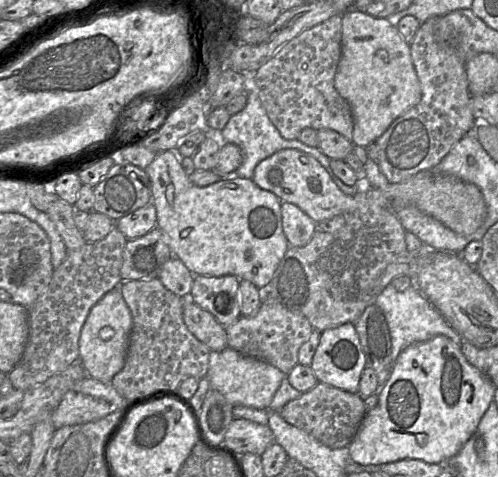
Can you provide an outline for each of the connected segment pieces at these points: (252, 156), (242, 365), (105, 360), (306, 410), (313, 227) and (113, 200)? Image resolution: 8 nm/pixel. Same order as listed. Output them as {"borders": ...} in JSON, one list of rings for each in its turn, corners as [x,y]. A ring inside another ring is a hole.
{"borders":[[[[254,80],[253,85],[248,87],[245,108],[237,114],[230,116],[229,121],[221,133],[214,133],[214,136],[222,143],[232,143],[241,149],[243,153],[243,162],[236,170],[236,176],[238,177],[251,179],[254,174],[254,169],[259,162],[284,149],[299,150],[311,155],[324,167],[331,178],[336,177],[330,168],[330,158],[323,154],[319,148],[307,146],[297,139],[287,140],[281,136],[278,129],[267,116],[266,111],[260,102],[258,90],[254,87]]],[[[227,347],[221,351],[210,352],[209,367],[205,377],[209,381],[210,389],[222,394],[231,405],[267,410],[284,375],[271,364]]],[[[120,282],[108,291],[89,311],[79,337],[79,357],[88,376],[111,383],[126,362],[132,329],[131,312],[122,296]]],[[[321,382],[276,412],[287,423],[305,431],[331,449],[348,446],[367,413],[364,399],[358,393],[350,393]]],[[[281,202],[281,223],[289,246],[306,245],[317,230],[317,222],[288,202]]],[[[130,163],[114,164],[93,187],[93,211],[118,220],[152,202],[147,173]]]]}

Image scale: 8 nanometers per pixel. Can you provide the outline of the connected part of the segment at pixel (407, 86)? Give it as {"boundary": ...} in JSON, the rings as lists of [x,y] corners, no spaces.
{"boundary":[[[353,8],[348,9],[342,14],[342,40],[341,40],[341,58],[334,76],[335,89],[339,95],[349,104],[352,117],[353,117],[353,135],[352,143],[365,148],[370,143],[375,142],[391,125],[391,123],[403,115],[412,107],[416,106],[421,100],[421,86],[419,79],[417,77],[412,59],[410,45],[402,38],[397,30],[397,27],[391,25],[391,23],[386,18],[377,18],[366,13],[357,11]]]}

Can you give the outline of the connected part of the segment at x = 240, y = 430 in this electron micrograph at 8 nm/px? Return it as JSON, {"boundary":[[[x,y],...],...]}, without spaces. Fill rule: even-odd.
{"boundary":[[[234,419],[224,436],[224,444],[239,454],[261,456],[272,443],[274,436],[268,425],[246,419]]]}

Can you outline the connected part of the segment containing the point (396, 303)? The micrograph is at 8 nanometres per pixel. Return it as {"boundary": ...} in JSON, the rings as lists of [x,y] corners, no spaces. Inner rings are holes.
{"boundary":[[[388,284],[376,297],[375,305],[382,311],[388,325],[393,365],[404,349],[438,335],[444,335],[459,344],[463,342],[462,338],[448,324],[438,310],[433,307],[430,301],[413,286],[398,292]]]}

